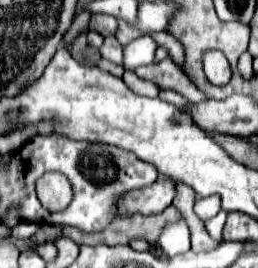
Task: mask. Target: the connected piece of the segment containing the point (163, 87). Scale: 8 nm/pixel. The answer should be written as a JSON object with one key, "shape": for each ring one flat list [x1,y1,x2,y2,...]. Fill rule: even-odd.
{"shape":[[171,57,163,59,157,65,137,67,135,73,141,79,155,81,155,85,159,85,159,91,175,91,175,93,183,95,189,103,197,103,199,99,205,99,205,95,199,89,195,89,195,85,191,81,187,81,187,75,183,75,177,69,177,65,171,61]]}

